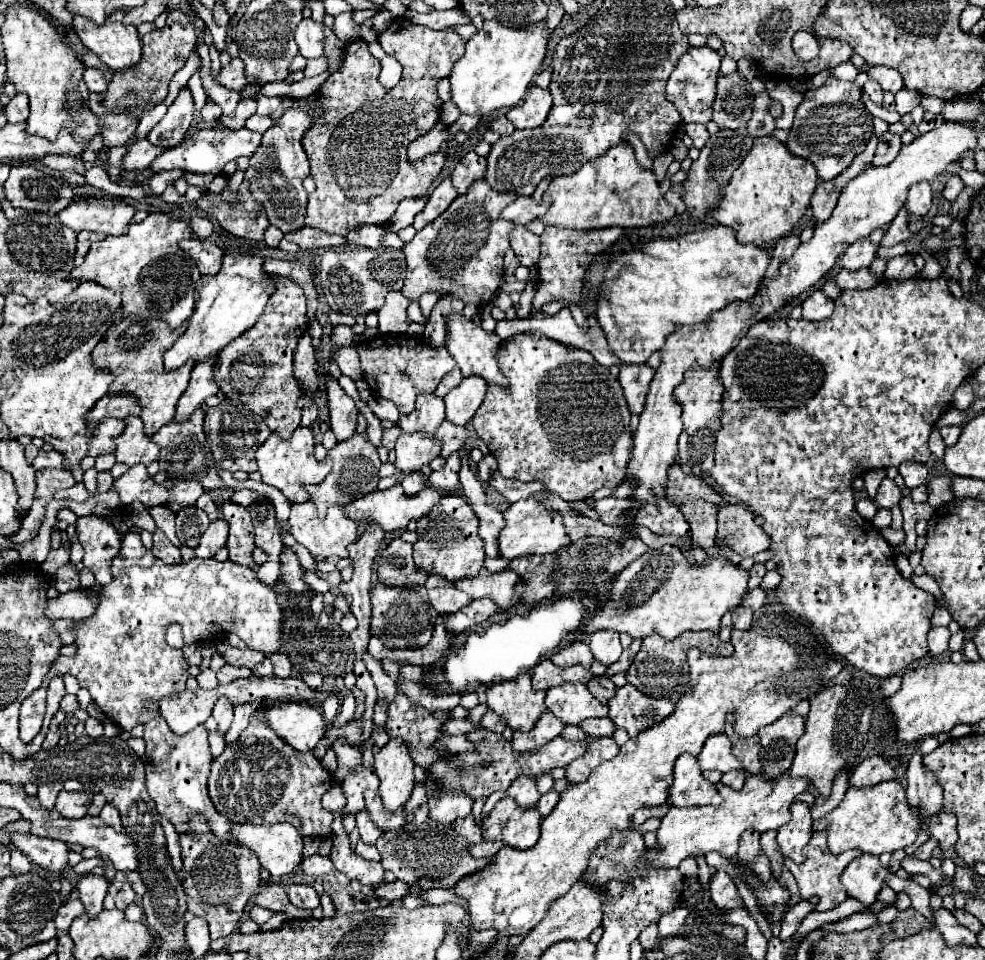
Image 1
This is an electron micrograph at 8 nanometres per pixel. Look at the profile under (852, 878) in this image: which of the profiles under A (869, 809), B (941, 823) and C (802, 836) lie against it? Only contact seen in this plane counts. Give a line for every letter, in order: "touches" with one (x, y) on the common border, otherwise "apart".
A: touches (871, 853)
B: apart
C: apart

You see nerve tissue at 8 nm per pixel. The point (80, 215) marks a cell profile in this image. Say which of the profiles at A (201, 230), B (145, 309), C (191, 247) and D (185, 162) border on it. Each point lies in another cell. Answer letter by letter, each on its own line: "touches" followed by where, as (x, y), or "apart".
A: apart
B: touches (122, 233)
C: apart
D: apart

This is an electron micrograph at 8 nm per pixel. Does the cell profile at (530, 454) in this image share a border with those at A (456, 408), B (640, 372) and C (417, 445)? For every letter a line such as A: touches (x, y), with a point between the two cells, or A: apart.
A: touches (481, 402)
B: touches (624, 395)
C: apart

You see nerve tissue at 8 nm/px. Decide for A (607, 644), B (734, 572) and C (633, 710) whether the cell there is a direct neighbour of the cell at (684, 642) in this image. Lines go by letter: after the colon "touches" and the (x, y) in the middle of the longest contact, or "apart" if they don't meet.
A: touches (617, 660)
B: touches (677, 636)
C: touches (650, 695)

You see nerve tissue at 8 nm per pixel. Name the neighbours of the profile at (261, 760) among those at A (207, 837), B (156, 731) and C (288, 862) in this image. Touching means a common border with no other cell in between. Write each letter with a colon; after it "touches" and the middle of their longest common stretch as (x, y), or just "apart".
A: apart
B: touches (209, 795)
C: touches (272, 823)

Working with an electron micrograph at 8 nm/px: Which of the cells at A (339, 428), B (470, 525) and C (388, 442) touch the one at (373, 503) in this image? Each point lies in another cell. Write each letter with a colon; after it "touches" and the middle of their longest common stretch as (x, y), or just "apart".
A: apart
B: touches (433, 507)
C: apart

